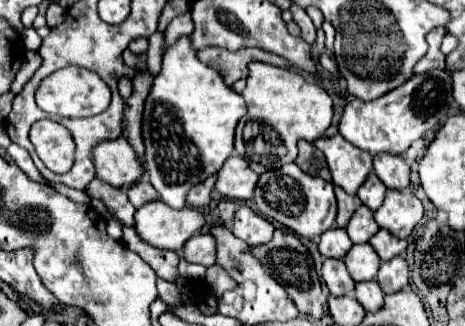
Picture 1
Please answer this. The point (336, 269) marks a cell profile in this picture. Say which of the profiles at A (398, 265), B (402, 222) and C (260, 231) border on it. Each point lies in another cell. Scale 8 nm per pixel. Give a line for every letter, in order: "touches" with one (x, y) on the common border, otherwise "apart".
A: apart
B: apart
C: apart

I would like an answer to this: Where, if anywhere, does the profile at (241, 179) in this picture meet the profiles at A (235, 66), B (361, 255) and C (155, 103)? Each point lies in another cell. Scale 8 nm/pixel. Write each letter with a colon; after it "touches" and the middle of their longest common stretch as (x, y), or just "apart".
A: apart
B: apart
C: touches (223, 163)

